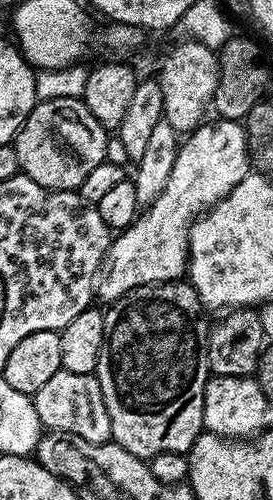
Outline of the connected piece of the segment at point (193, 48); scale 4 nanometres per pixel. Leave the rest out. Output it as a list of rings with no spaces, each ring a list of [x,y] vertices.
[[[183,41],[172,47],[160,63],[158,78],[162,85],[164,119],[177,133],[191,133],[205,122],[212,106],[214,89],[218,89],[218,55],[206,45]]]

